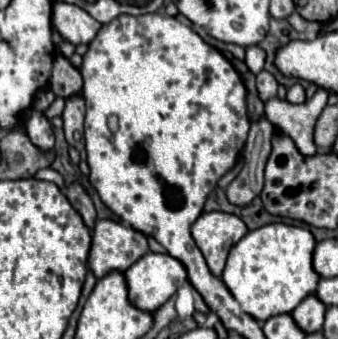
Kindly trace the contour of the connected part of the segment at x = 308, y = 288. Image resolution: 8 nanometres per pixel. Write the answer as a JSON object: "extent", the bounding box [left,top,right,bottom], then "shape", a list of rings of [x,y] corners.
{"extent":[222,224,320,320],"shape":[[[268,224],[248,232],[228,254],[222,282],[242,306],[246,314],[256,320],[268,320],[278,314],[290,314],[306,296],[314,294],[320,278],[310,266],[310,254],[316,240],[306,228],[288,224]]]}

